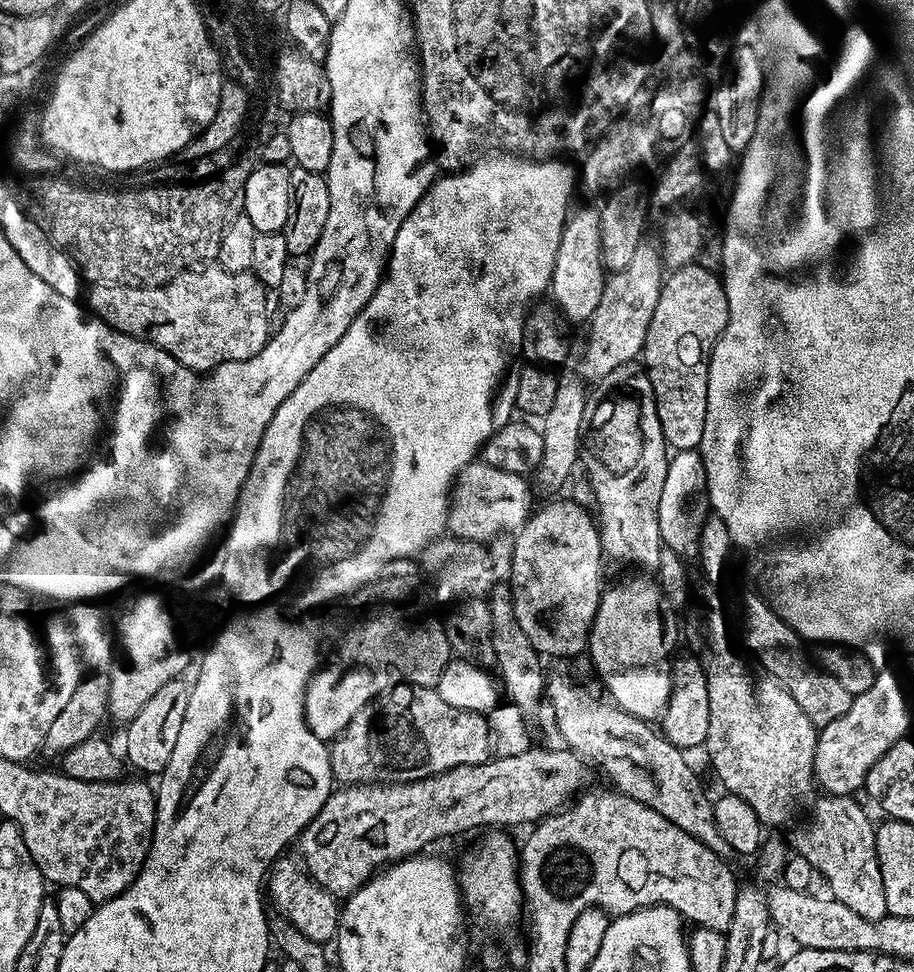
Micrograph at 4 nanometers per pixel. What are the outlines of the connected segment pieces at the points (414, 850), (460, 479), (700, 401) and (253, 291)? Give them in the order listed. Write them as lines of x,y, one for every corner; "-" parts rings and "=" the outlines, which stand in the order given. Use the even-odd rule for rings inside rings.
531,746
520,754
514,754
513,756
497,755
495,758
485,760
483,764
458,766
457,768
446,770
437,776
427,776
421,780
411,780
405,784
346,784
337,787
326,798
322,810
318,810
316,817
300,831
298,837
298,845
300,844
300,853
298,853
299,859
302,861
304,867
307,868
309,874
316,879
330,895
337,898
347,898
363,886
365,882
371,880
372,877
385,866
395,864
397,860
403,860
413,854
423,853
425,849
427,849
424,848
427,844
432,844
435,840
442,839
443,836
456,836
459,832
468,832
471,828
482,827
483,824
492,824
488,826
508,826
504,824
535,825
537,822
543,820
544,817
552,815
553,812
560,811
561,808
565,807
565,805
585,787
584,779
587,778
589,772
585,761
581,760
580,755
573,752
571,748
567,746
559,747
560,748
537,748
537,746
=
473,462
460,471
456,477
453,496
448,511
448,528
453,537
464,540
491,542
503,532
515,533
524,527
534,511
533,489
529,481
518,474
498,470
483,462
-
532,491
532,492
531,492
=
700,262
671,269
660,286
658,306
654,306
654,318
650,318
650,330
646,330
642,364
652,383
664,440
667,441
669,449
676,452
699,449
702,434
706,430
708,357
712,355
712,347
716,345
716,340
722,334
722,330
726,330
728,321
724,281
715,271
713,272
708,268
703,268
=
212,262
207,266
196,266
167,280
157,288
135,288
121,284
93,284
87,289
86,308
97,320
110,326
123,336
150,342
166,354
173,356
182,366
197,374
211,373
222,362
234,362
254,358
262,346
266,346
274,324
268,321
269,289
250,270
231,272

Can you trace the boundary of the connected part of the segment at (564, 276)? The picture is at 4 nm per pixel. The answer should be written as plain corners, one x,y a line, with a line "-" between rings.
580,208
564,222
562,238
558,242
558,255
554,257
554,270
550,285
550,300
573,326
587,325
598,302
606,279
606,269
600,253
600,209

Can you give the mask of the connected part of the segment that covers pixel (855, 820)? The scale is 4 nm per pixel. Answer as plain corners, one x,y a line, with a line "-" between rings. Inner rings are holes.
833,795
828,800
821,802
821,819
816,830
801,838
798,854
824,876
829,888
827,891
842,902
842,906
850,906
850,910
854,910
854,914
862,914
862,918
881,920
888,915
888,907
886,890
882,886
882,870
876,857
875,823
872,824
853,797

